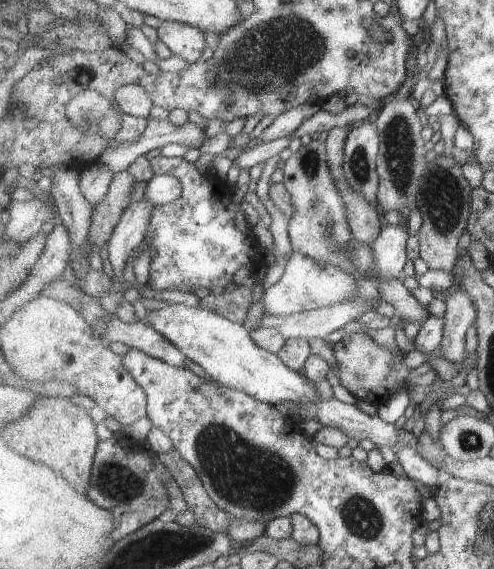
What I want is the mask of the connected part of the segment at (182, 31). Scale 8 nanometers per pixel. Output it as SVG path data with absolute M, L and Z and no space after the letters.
M161 21L156 30L158 38L173 51L173 54L191 65L201 59L201 54L207 47L205 33L194 26Z

